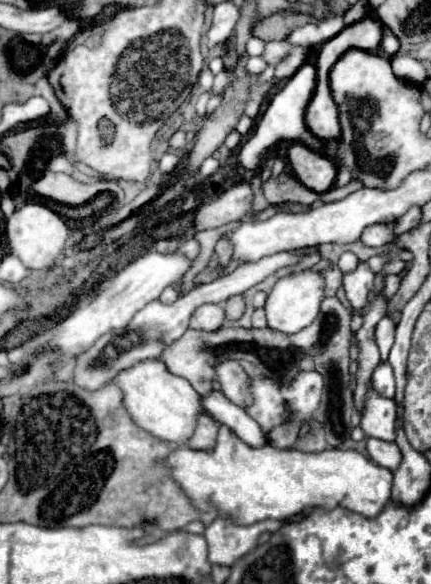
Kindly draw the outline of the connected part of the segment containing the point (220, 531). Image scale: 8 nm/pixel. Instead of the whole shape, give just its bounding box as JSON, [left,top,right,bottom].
[204,517,286,567]

